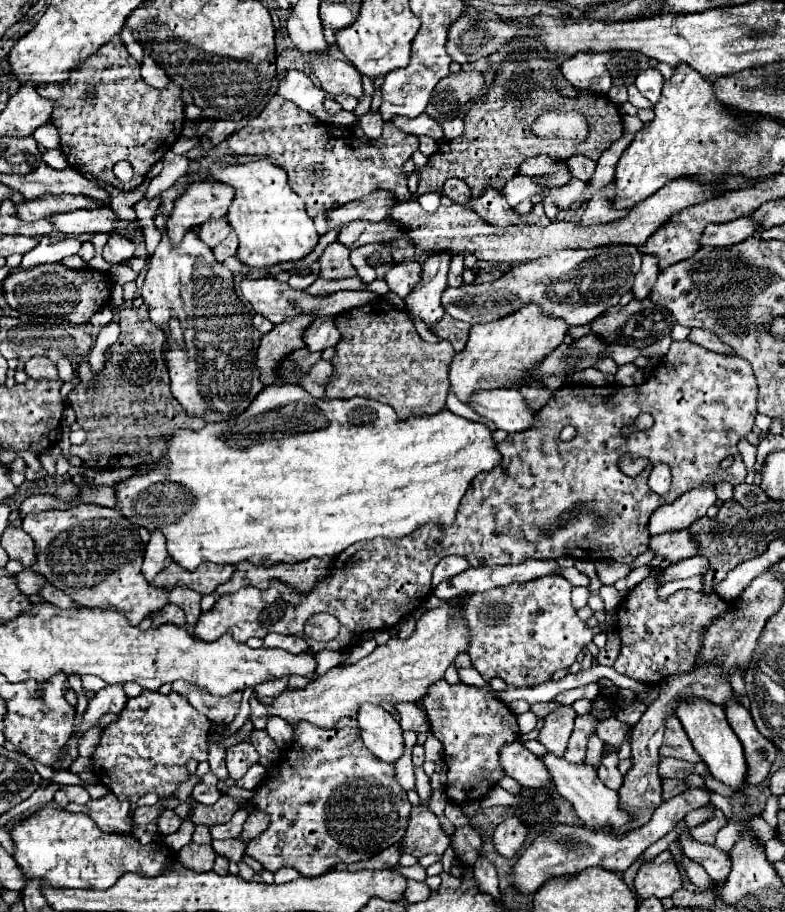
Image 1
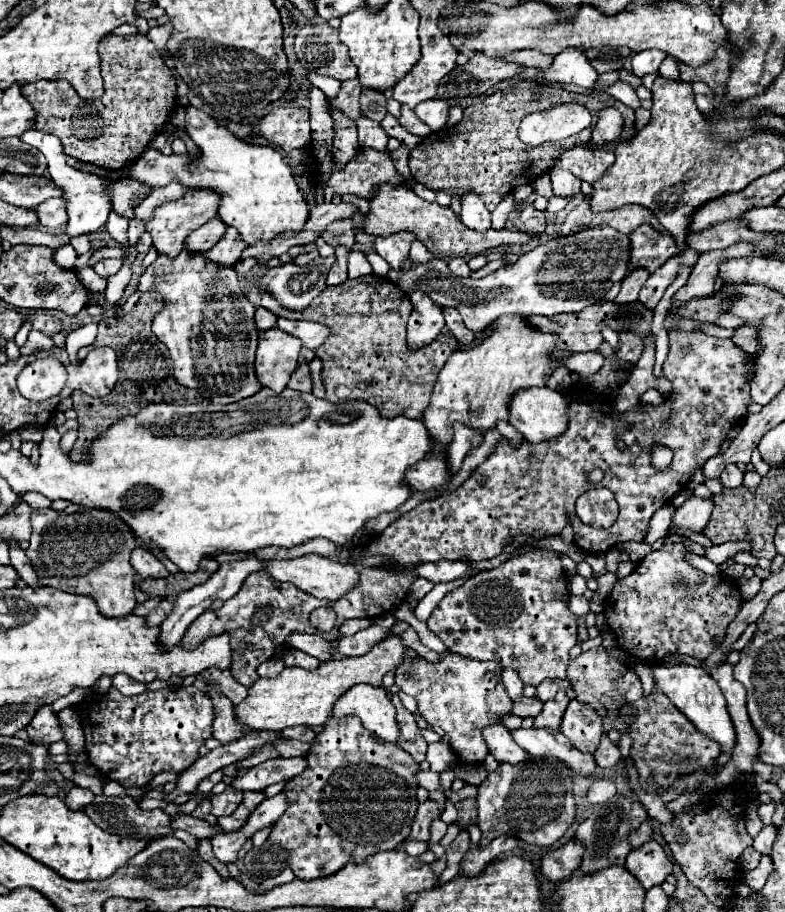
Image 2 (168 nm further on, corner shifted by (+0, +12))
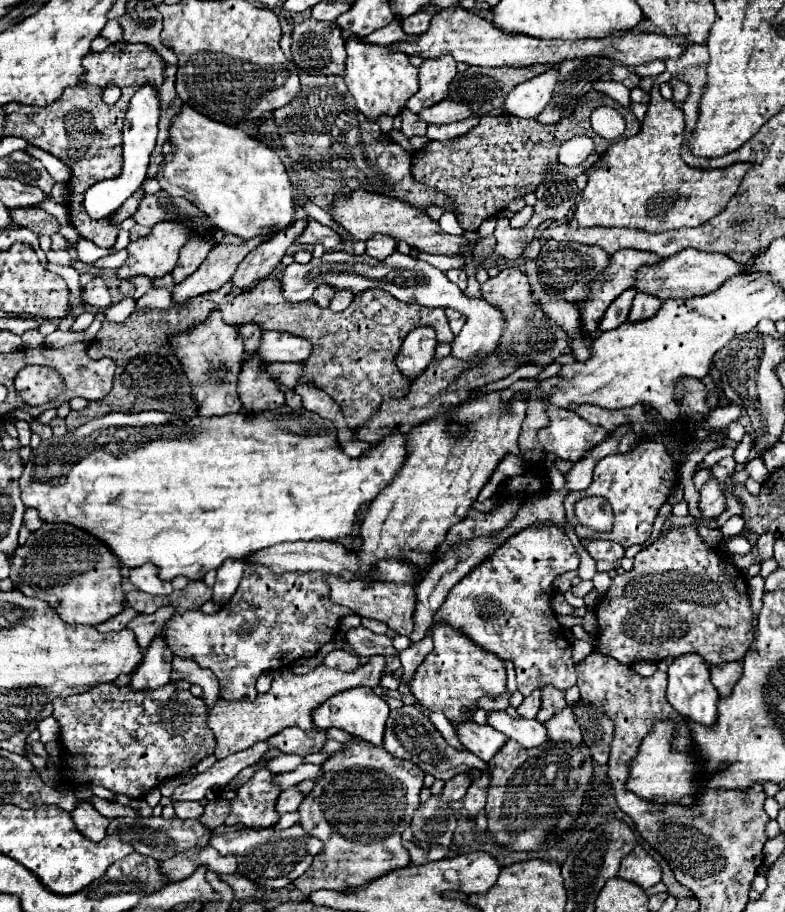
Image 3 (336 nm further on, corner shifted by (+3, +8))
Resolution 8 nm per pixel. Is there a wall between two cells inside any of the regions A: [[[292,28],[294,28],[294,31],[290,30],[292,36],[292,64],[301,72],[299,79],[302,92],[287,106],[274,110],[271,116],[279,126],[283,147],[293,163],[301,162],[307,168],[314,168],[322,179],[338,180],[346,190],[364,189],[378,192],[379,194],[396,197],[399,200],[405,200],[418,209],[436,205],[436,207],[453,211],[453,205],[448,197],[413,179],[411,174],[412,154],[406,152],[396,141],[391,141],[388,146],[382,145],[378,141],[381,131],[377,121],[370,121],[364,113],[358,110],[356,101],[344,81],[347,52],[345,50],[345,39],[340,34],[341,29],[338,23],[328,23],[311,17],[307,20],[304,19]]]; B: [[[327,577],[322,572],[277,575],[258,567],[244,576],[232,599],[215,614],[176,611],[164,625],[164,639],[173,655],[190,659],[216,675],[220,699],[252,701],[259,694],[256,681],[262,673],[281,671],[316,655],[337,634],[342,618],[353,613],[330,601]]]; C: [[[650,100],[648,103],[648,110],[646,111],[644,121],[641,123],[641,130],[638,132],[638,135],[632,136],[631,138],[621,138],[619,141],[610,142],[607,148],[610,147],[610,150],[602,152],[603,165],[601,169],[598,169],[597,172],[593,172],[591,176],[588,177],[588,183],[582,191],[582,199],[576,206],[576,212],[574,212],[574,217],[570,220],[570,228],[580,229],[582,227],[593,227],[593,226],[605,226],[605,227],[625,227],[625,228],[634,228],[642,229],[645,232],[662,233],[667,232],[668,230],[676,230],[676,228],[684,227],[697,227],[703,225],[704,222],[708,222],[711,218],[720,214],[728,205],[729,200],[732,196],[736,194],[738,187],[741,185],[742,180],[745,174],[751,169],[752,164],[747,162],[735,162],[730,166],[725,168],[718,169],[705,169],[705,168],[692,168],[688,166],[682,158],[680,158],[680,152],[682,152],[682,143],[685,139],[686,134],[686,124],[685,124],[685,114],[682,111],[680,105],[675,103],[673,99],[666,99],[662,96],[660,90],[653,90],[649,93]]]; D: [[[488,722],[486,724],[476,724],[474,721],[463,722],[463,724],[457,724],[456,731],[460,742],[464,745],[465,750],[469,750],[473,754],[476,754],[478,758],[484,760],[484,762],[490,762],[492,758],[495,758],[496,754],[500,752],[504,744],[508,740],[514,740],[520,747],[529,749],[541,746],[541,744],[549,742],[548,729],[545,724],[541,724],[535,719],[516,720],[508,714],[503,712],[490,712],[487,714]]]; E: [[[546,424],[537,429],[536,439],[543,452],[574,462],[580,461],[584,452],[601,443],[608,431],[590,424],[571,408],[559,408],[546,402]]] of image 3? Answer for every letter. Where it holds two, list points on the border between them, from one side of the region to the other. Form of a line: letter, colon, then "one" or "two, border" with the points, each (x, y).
A: two, border (301, 73), (341, 75), (343, 77)
B: one
C: one
D: two, border (487, 723), (501, 731), (509, 739)
E: one

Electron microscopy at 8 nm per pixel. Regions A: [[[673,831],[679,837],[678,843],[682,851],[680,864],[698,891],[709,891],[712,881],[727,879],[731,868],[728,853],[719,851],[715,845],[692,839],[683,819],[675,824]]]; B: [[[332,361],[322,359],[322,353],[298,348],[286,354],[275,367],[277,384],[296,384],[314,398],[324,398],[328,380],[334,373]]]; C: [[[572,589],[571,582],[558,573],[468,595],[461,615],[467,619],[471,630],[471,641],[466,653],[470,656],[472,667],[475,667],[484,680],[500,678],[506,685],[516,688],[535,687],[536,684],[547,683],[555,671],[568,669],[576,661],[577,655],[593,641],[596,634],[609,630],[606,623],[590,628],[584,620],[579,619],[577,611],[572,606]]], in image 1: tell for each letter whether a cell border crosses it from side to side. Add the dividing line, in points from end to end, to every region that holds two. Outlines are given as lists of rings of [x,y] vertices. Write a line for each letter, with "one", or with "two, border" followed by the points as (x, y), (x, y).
A: two, border (682, 855), (684, 854), (697, 862), (711, 881)
B: two, border (321, 359), (299, 381), (300, 384)
C: one

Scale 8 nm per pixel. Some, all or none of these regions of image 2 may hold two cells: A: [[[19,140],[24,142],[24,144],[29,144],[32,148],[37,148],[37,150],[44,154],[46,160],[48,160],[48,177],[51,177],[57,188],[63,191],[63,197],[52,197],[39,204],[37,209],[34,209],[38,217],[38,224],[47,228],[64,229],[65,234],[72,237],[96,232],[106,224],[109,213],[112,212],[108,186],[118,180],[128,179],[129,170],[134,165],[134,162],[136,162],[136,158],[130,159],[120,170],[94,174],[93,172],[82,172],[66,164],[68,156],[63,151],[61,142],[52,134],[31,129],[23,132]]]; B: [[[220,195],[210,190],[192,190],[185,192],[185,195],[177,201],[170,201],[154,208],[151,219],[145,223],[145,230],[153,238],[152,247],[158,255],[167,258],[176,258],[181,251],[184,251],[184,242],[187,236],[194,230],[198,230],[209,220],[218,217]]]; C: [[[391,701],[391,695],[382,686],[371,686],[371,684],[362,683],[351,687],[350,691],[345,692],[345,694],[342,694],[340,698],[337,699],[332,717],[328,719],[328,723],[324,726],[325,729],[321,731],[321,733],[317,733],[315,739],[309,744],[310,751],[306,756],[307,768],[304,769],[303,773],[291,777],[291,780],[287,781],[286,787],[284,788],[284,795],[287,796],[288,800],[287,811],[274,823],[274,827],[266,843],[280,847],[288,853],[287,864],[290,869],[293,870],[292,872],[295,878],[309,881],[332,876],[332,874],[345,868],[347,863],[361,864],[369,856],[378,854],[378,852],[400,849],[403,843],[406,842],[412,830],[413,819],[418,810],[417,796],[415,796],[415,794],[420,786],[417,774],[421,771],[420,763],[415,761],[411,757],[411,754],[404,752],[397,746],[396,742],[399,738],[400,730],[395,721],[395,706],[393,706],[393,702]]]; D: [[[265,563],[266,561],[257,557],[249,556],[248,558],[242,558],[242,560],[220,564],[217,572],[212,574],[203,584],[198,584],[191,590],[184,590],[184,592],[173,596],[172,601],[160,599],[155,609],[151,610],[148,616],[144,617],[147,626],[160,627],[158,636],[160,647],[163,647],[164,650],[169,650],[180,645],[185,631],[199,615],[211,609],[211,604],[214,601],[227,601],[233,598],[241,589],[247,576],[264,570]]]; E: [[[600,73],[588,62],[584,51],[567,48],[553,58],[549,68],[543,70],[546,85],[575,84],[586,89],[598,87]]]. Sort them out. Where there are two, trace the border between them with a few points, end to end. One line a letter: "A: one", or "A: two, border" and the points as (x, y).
A: two, border (62, 197), (67, 215), (64, 228)
B: one
C: two, border (331, 717), (338, 718), (350, 714), (354, 715), (373, 734), (385, 742), (395, 743)
D: two, border (172, 601), (172, 608), (160, 624), (160, 627)
E: one

